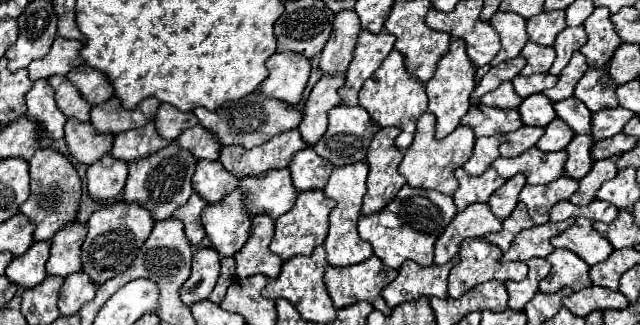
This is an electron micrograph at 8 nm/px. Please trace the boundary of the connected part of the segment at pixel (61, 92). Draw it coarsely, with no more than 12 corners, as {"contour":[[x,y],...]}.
{"contour":[[64,75],[48,81],[66,117],[90,121],[92,105]]}

